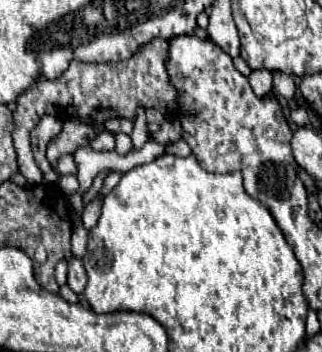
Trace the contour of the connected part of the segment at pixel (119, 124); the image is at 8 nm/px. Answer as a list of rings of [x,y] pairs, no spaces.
[[[116,119],[114,125],[110,125],[110,127],[106,125],[106,131],[110,131],[112,135],[116,135],[116,133],[126,133],[126,135],[130,135],[132,129],[134,129],[134,123],[132,123],[132,121],[122,121],[122,119]]]

